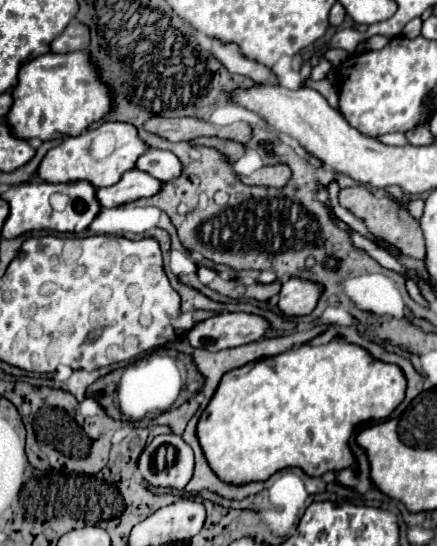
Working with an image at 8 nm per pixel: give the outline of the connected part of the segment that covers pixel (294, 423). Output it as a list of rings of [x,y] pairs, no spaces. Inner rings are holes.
[[[334,340],[324,346],[294,346],[288,352],[256,360],[224,374],[206,408],[206,416],[198,422],[198,440],[210,468],[224,482],[246,484],[268,480],[278,470],[290,466],[302,468],[308,476],[322,476],[352,466],[352,434],[364,422],[388,418],[404,396],[406,380],[402,368],[372,358],[370,352],[356,344]]]

